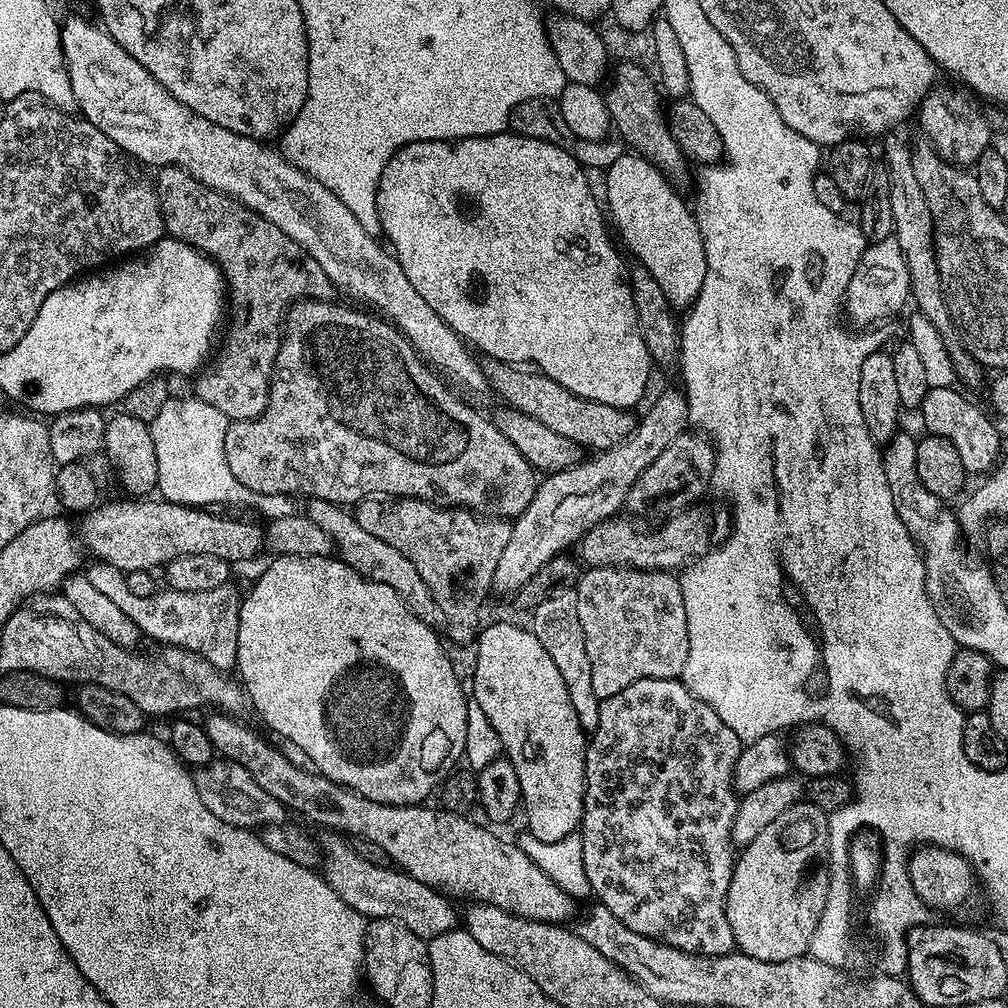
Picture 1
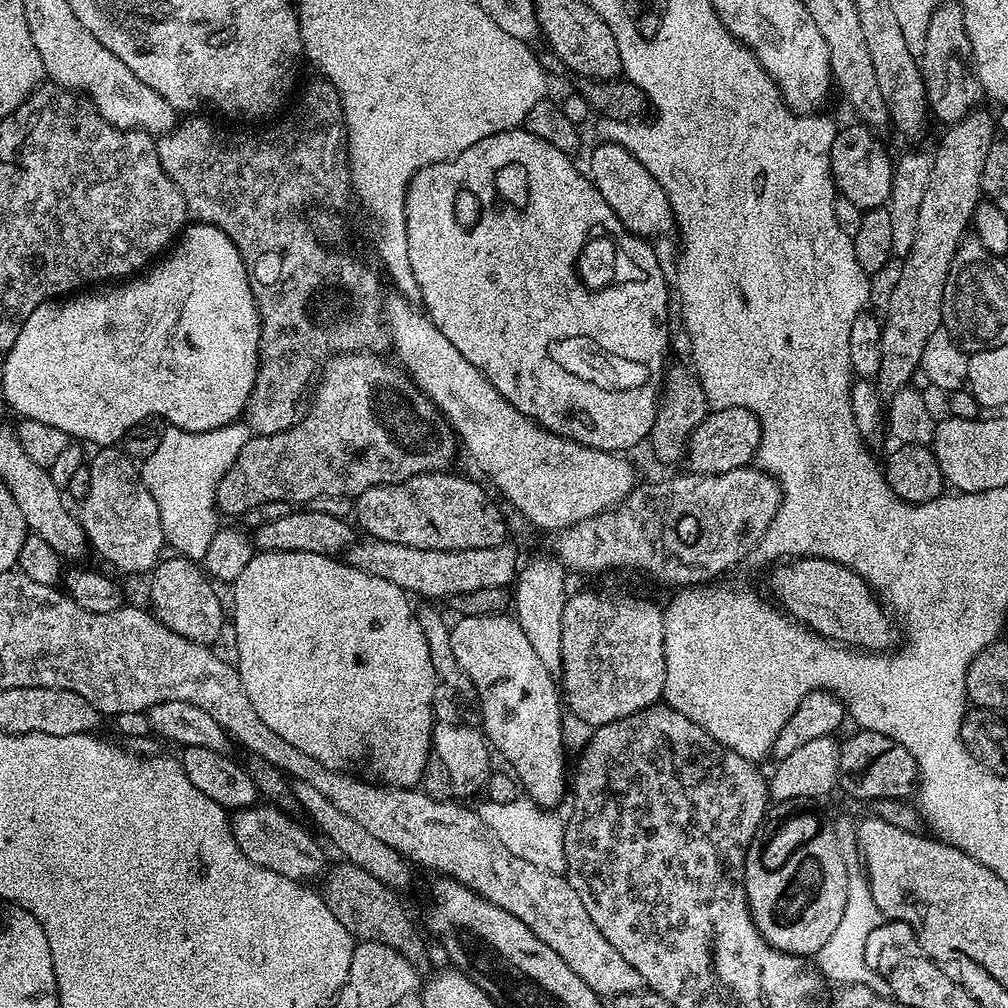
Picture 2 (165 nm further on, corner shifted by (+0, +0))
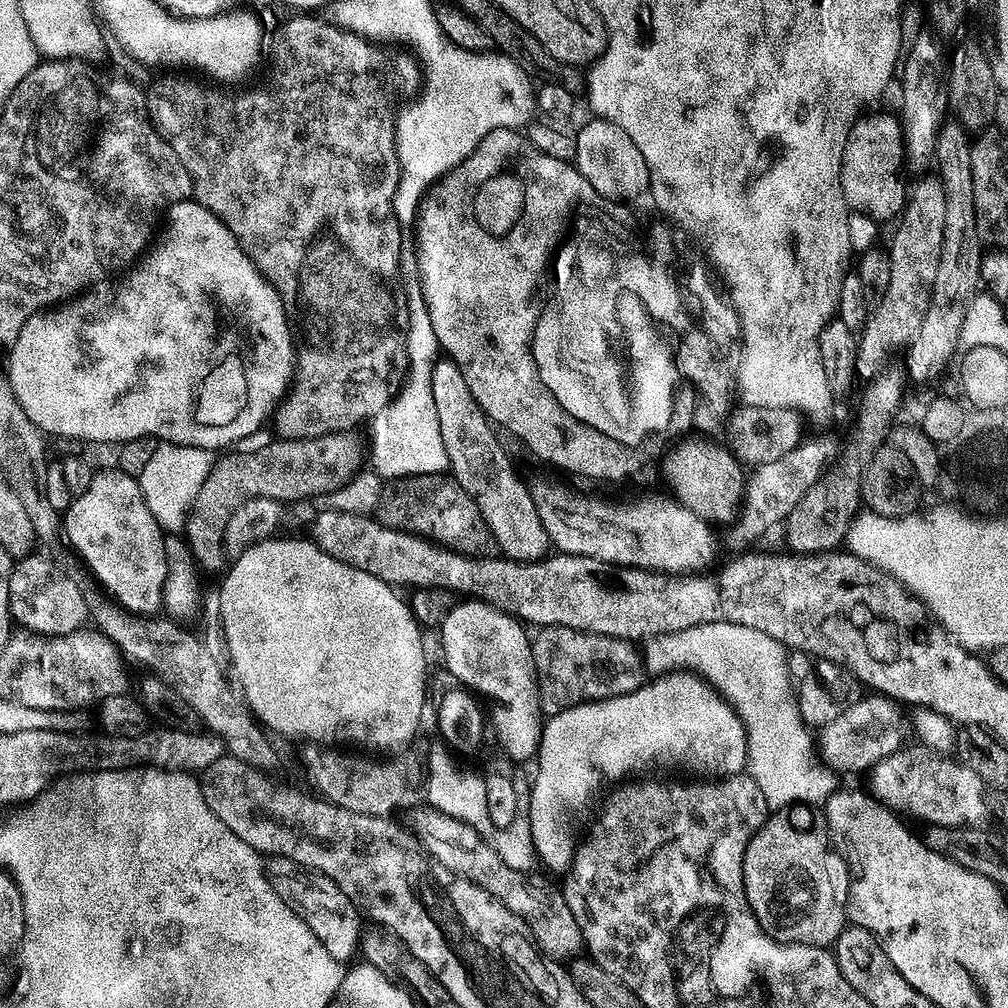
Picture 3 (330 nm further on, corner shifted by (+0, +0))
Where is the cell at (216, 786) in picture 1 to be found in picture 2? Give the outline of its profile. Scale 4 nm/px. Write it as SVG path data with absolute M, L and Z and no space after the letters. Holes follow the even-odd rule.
M257 802L251 808L233 811L230 816L234 842L258 866L291 880L308 882L311 876L319 877L325 871L324 856L316 840L303 828L302 823L287 816L267 802Z

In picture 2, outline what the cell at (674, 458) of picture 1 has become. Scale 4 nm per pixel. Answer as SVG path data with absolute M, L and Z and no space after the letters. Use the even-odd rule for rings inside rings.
M738 405L713 409L694 429L685 444L685 465L697 475L716 475L728 470L747 468L756 459L760 445L760 419L750 410Z

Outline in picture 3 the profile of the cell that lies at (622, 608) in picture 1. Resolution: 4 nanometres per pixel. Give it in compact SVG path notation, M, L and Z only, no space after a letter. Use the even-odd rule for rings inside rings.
M540 628L531 637L532 670L535 673L536 698L541 713L545 717L558 714L562 710L585 704L588 700L605 700L622 694L630 694L642 683L642 664L631 643L627 640L615 640L609 636L591 635L572 628Z

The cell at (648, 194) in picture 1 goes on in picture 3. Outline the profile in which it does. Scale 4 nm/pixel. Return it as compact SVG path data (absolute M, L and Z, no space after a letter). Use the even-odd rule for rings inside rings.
M588 118L588 121L586 121L580 129L575 129L574 135L576 138L576 158L574 161L575 166L578 171L580 171L580 173L582 174L582 178L586 182L590 182L590 186L594 186L603 198L608 198L609 195L619 196L620 198L622 196L627 196L630 202L639 201L642 197L640 195L645 195L645 193L648 192L648 171L646 170L646 162L643 161L642 154L638 151L638 146L634 146L634 141L626 135L626 130L622 130L622 126L614 126L614 122L610 122L609 120L601 120L599 118Z

